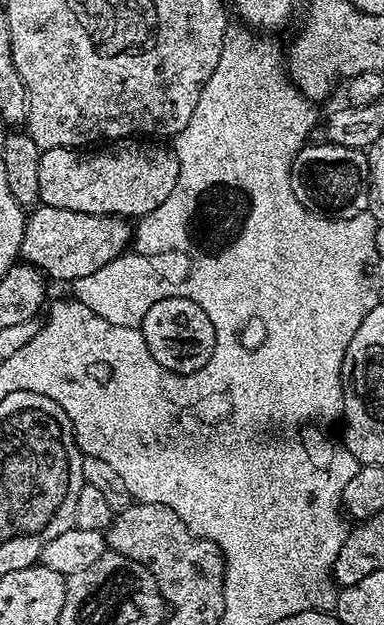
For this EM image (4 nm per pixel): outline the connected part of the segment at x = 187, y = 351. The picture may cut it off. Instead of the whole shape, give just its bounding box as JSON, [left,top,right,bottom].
[140,299,216,374]

